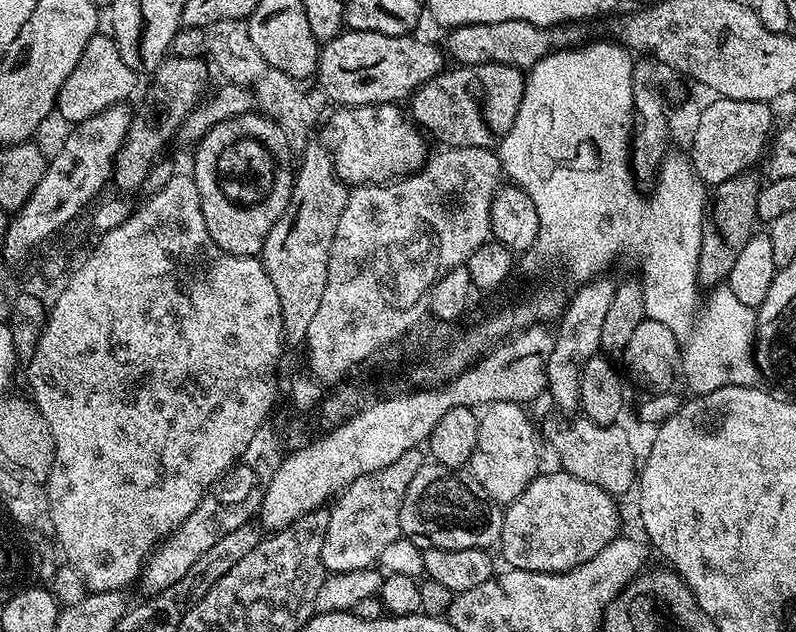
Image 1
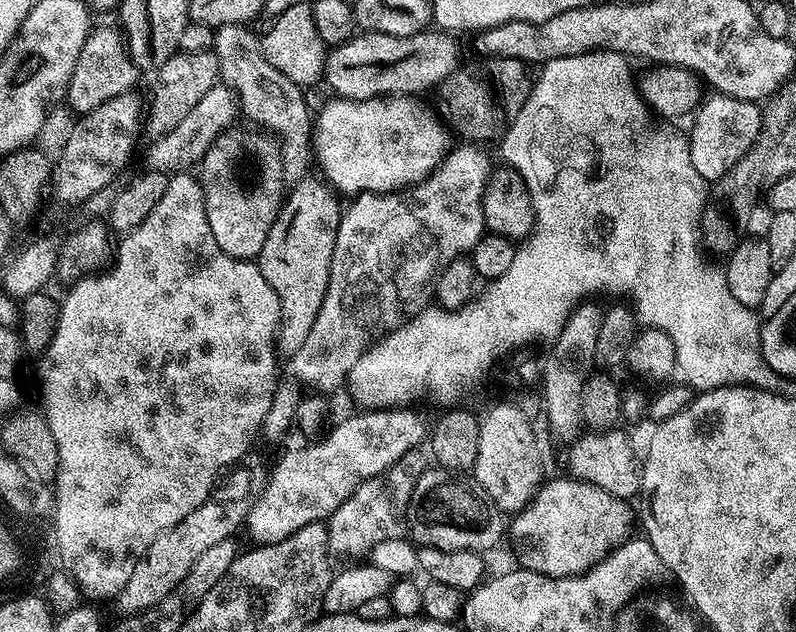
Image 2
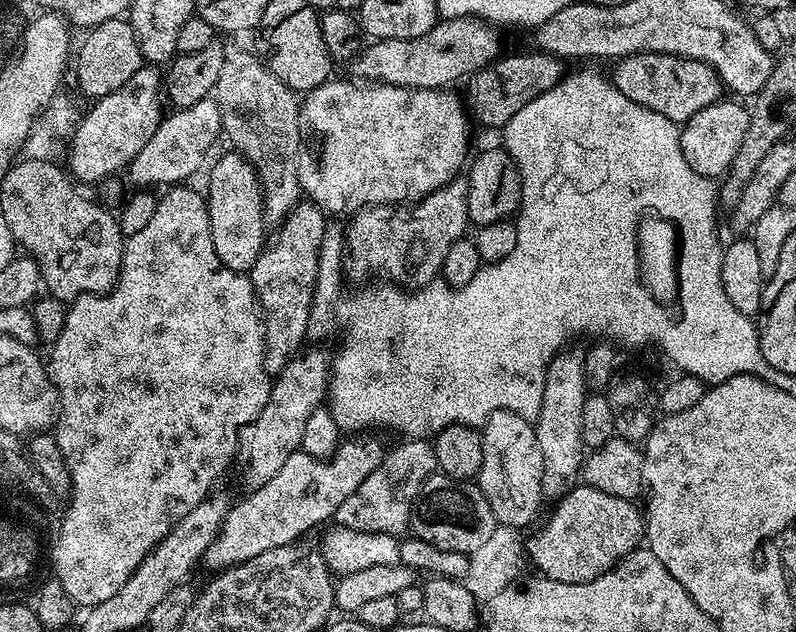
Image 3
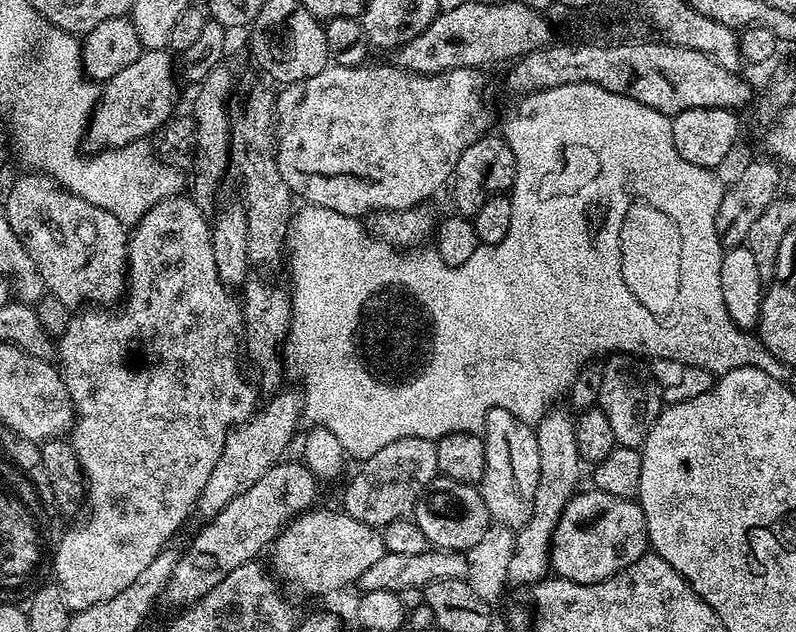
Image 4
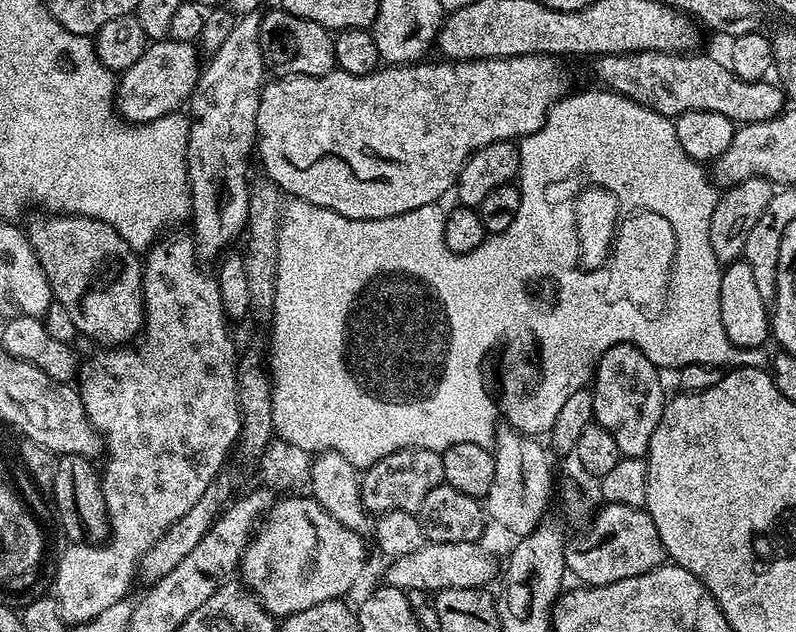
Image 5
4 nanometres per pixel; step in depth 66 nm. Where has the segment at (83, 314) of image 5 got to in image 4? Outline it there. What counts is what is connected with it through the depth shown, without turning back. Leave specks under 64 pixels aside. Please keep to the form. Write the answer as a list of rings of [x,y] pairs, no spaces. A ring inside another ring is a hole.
[[[34,171],[24,175],[28,176],[20,176],[13,182],[4,200],[2,214],[10,222],[10,230],[14,230],[14,234],[18,234],[24,243],[26,254],[42,278],[47,295],[58,298],[58,302],[66,302],[66,306],[73,310],[85,306],[115,305],[128,287],[129,229],[118,218],[114,218],[110,210],[102,210],[102,206],[90,206],[90,202],[66,191],[51,176]]]

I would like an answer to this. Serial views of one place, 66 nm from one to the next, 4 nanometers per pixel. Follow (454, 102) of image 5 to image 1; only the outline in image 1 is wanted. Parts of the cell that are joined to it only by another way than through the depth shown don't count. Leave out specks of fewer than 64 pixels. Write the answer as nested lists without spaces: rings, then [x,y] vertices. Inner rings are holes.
[[[399,103],[367,104],[350,108],[340,106],[332,116],[332,129],[328,132],[326,146],[332,154],[332,167],[336,175],[349,186],[361,184],[387,184],[401,176],[411,176],[423,168],[429,159],[428,144],[424,141],[425,133],[410,119],[409,113],[404,112]]]

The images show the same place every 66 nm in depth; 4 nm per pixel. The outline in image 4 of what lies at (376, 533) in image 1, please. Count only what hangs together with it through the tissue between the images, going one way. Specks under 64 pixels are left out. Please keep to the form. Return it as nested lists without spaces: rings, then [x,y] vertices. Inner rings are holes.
[[[398,438],[390,446],[382,446],[378,454],[359,465],[352,481],[344,488],[343,511],[366,526],[388,527],[390,522],[409,519],[415,513],[420,495],[430,487],[438,476],[438,450],[436,441],[426,438]]]

